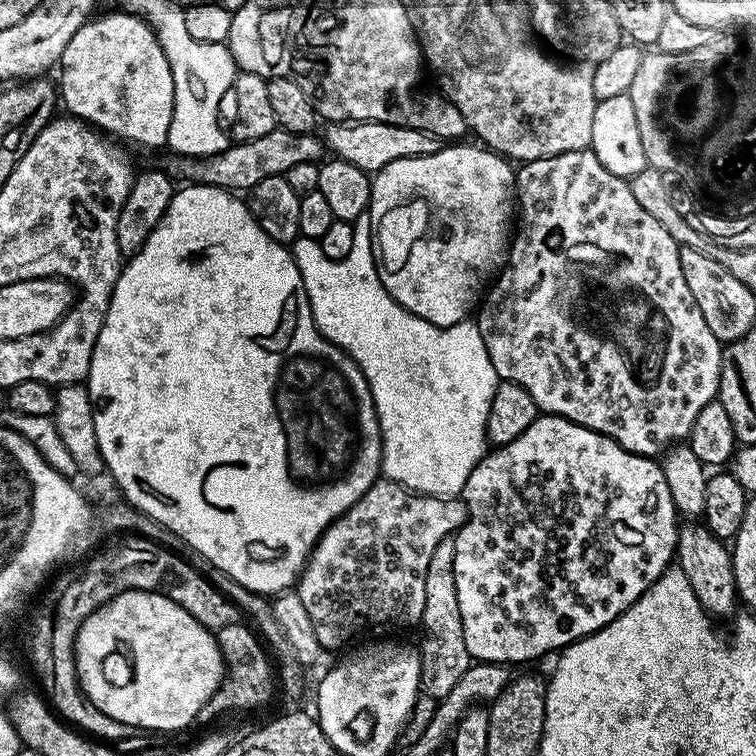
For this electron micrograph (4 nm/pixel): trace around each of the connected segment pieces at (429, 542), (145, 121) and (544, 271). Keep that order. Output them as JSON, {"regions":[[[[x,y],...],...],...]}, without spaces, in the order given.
{"regions":[[[[381,478],[350,506],[348,512],[329,526],[323,534],[298,581],[298,591],[310,622],[314,622],[314,634],[318,634],[321,649],[344,648],[356,640],[367,628],[380,628],[396,620],[400,628],[419,625],[424,618],[426,606],[426,572],[438,542],[449,539],[468,521],[468,507],[460,498],[421,496],[403,488],[398,482]]],[[[127,10],[98,16],[88,19],[81,26],[78,34],[66,42],[66,50],[60,56],[58,96],[63,111],[105,133],[113,132],[108,133],[113,137],[129,136],[140,144],[153,144],[156,148],[167,145],[170,122],[174,118],[174,78],[170,74],[170,62],[166,62],[166,54],[158,42],[156,32],[146,21]]],[[[591,150],[567,152],[566,154],[558,154],[557,156],[551,156],[550,158],[538,158],[537,160],[529,160],[521,163],[516,172],[516,198],[518,201],[519,219],[521,216],[524,221],[522,221],[521,224],[519,221],[519,223],[515,225],[514,239],[511,241],[508,249],[508,265],[501,271],[495,283],[487,289],[486,299],[479,305],[478,315],[474,320],[476,325],[480,327],[482,342],[486,342],[486,354],[490,354],[490,362],[494,366],[497,377],[499,377],[500,380],[509,380],[518,386],[522,386],[526,390],[526,394],[530,394],[530,398],[534,398],[537,409],[539,409],[541,413],[549,416],[561,416],[570,422],[574,422],[578,426],[586,426],[592,432],[597,432],[603,436],[609,436],[614,442],[618,442],[618,446],[622,446],[628,452],[633,452],[639,456],[656,458],[659,457],[673,442],[687,441],[692,435],[692,427],[698,418],[698,414],[705,406],[707,406],[707,404],[713,403],[713,401],[717,399],[720,390],[722,341],[718,338],[714,338],[710,326],[706,326],[706,318],[702,318],[702,310],[698,310],[698,302],[694,302],[694,294],[690,294],[690,286],[686,286],[686,278],[682,278],[680,245],[674,242],[674,238],[670,238],[670,234],[660,223],[658,223],[658,221],[655,220],[654,217],[652,217],[651,214],[649,214],[647,210],[642,210],[642,206],[634,198],[631,183],[629,183],[625,177],[610,174],[610,170],[606,170],[606,166],[602,166],[602,162],[598,162],[598,158]]]]}

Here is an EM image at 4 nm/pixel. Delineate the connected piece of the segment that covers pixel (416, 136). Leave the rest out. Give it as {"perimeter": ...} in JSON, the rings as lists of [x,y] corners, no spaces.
{"perimeter":[[[377,120],[332,122],[327,127],[328,129],[322,132],[322,139],[331,155],[335,159],[350,162],[369,174],[381,172],[390,162],[398,162],[398,158],[418,158],[439,152],[442,147],[441,141],[430,132],[398,124],[383,124]]]}

